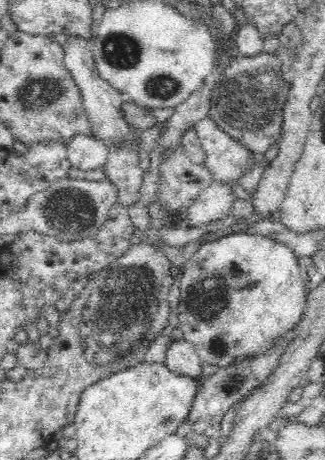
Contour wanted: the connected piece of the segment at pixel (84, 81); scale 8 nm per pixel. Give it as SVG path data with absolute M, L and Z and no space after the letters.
M70 37L63 45L63 49L66 68L72 73L81 92L85 116L88 118L88 124L90 124L90 135L98 141L102 141L102 144L109 149L114 146L116 151L142 152L140 143L142 143L144 129L138 129L133 123L129 123L124 110L122 110L122 105L127 99L99 77L98 71L95 69L90 43L76 37Z

